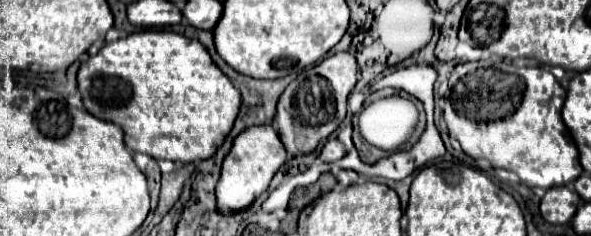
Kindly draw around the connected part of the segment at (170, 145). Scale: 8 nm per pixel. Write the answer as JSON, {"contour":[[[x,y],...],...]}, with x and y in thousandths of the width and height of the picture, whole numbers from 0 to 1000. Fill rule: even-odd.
{"contour":[[[239,131],[181,182],[164,233],[137,275],[130,343],[144,462],[174,513],[201,521],[212,555],[212,614],[259,674],[323,691],[360,665],[387,572],[408,453],[404,386],[360,267],[340,174],[293,131]]]}

